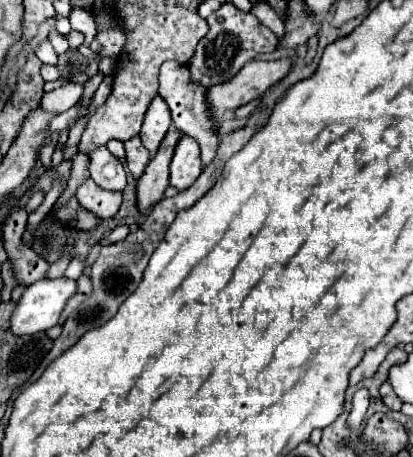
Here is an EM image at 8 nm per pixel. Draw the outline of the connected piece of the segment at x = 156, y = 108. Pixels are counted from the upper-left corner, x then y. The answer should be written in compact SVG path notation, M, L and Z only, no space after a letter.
M153 97L147 113L145 113L145 121L143 121L143 127L141 127L141 141L143 145L155 153L159 143L163 141L167 129L171 125L171 113L167 111L167 103L163 101L163 97Z

